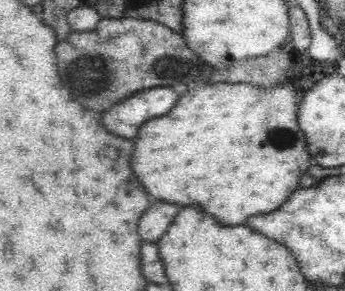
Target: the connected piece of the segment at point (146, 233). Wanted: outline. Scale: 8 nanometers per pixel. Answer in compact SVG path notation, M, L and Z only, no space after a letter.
M154 202L146 214L142 214L138 222L138 232L144 242L156 243L162 234L168 230L168 226L174 222L180 206L166 204L166 202Z

